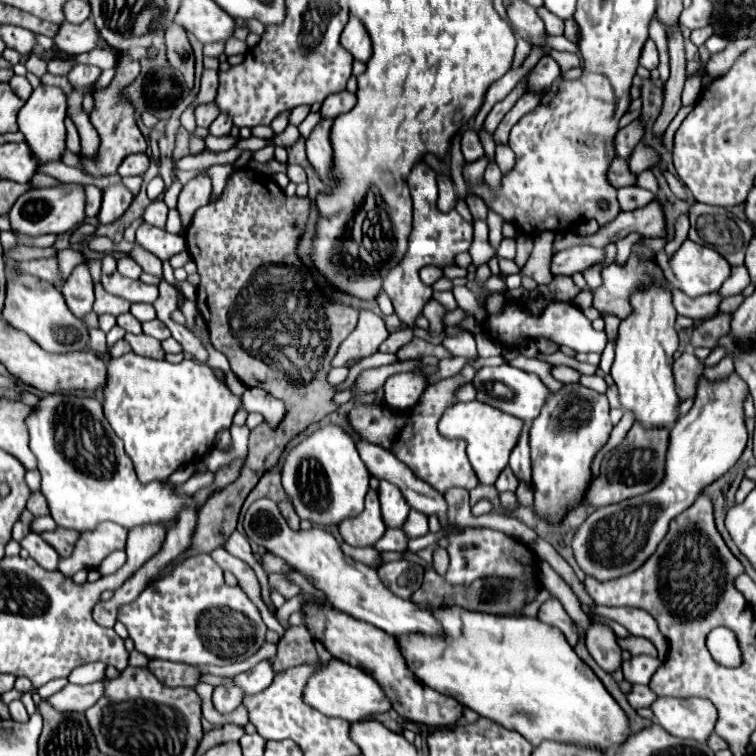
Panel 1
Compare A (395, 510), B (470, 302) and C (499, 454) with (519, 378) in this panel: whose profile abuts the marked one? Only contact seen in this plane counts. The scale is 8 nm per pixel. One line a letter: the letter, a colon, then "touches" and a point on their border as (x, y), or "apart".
A: apart
B: apart
C: touches (500, 410)

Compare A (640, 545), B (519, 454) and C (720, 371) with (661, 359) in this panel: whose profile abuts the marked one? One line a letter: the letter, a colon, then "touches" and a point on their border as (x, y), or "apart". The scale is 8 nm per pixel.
A: touches (675, 421)
B: apart
C: apart

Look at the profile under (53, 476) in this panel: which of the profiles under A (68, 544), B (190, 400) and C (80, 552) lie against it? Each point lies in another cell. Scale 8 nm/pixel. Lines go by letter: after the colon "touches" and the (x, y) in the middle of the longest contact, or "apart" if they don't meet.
A: touches (70, 528)
B: touches (126, 452)
C: touches (104, 522)

